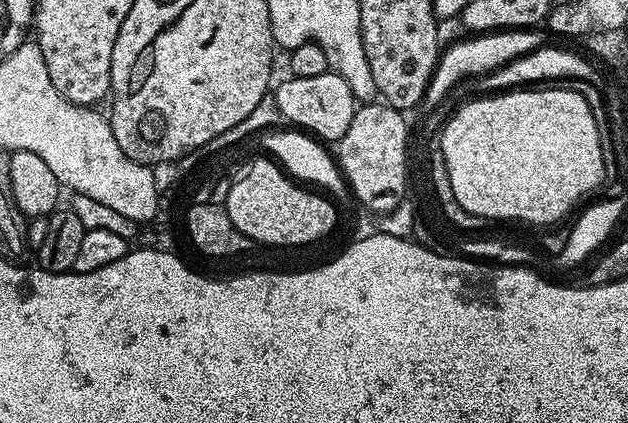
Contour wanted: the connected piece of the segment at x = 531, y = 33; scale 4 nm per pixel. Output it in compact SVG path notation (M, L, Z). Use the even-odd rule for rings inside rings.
M534 28L505 29L494 33L467 35L464 38L464 41L455 41L448 49L446 46L440 52L439 61L435 65L435 74L427 84L422 100L422 104L427 105L428 110L435 109L437 103L441 103L441 99L445 99L445 95L449 95L451 88L459 82L466 81L468 77L481 77L491 73L494 69L499 69L544 44L542 35Z

